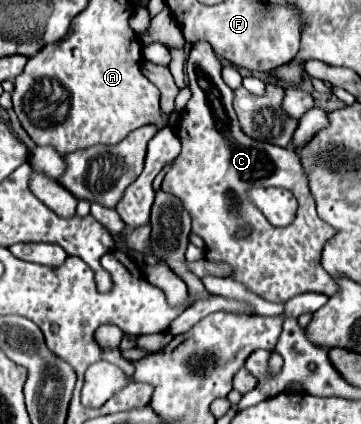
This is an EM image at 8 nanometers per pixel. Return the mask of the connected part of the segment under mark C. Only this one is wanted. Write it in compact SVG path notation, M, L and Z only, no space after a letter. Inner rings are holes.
M198 42L192 46L186 62L192 98L182 112L180 128L176 126L182 152L166 174L162 190L180 198L192 214L192 232L204 238L206 258L228 262L234 268L232 278L246 284L258 296L270 302L286 302L302 292L332 296L336 284L322 268L320 252L334 234L334 228L316 212L302 162L294 150L288 152L242 132L232 108L232 90L222 80L220 70L220 60L210 44ZM250 186L280 186L294 192L298 200L294 222L286 228L274 228L268 220L262 220L262 214L244 194ZM242 224L248 224L252 234L246 240L236 240L234 232Z

